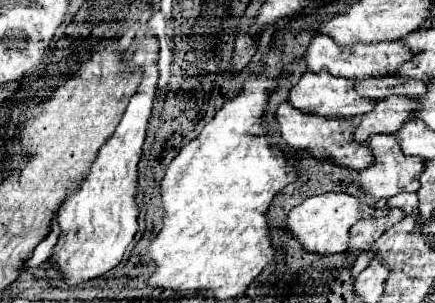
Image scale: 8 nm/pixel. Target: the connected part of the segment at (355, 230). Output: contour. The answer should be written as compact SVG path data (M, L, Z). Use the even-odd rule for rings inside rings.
M392 208L382 218L368 218L362 222L356 222L350 228L350 250L346 252L350 260L356 260L360 250L368 250L388 228L392 228L396 222L404 218L404 212L398 208Z

